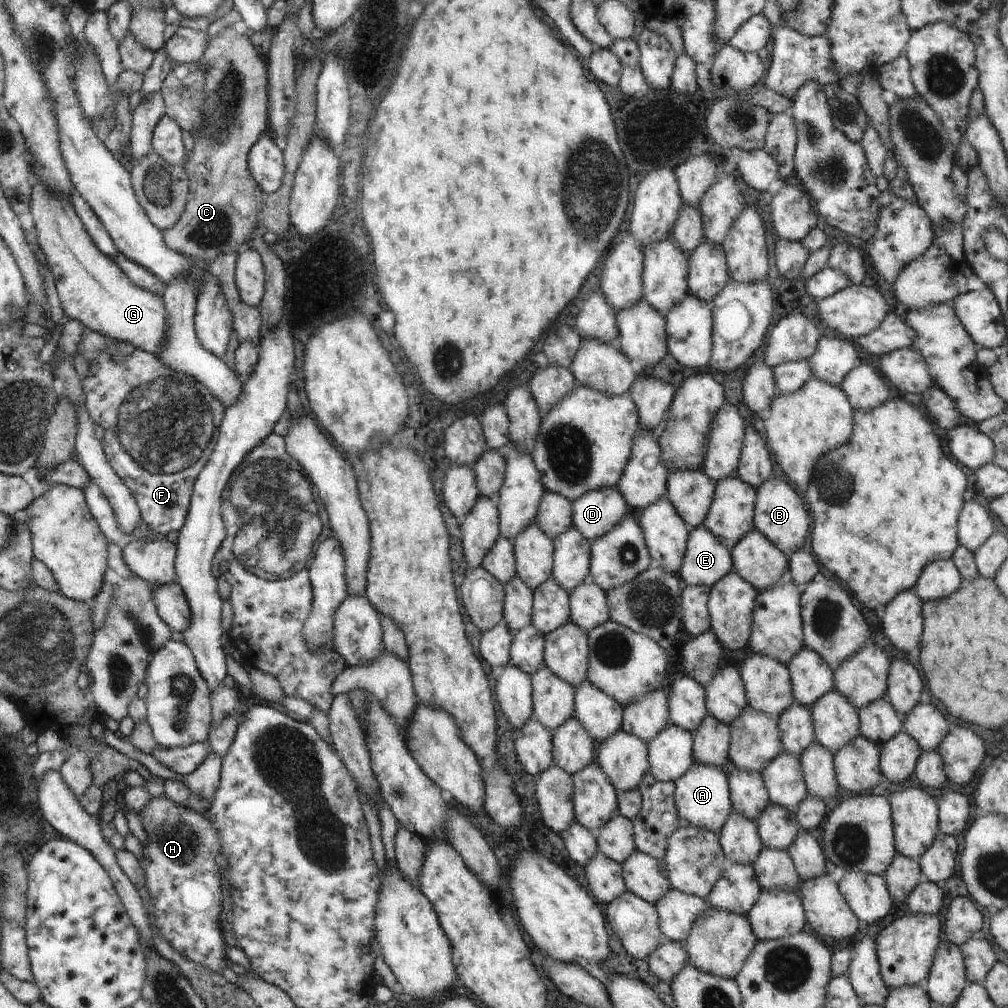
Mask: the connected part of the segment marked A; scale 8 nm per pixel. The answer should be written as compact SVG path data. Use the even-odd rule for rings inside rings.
M691 763L685 774L673 782L674 805L679 822L697 826L717 835L733 812L726 778L727 774L722 770L709 765Z

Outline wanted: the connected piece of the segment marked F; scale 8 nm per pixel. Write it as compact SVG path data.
M133 347L128 355L125 355L120 361L116 361L109 351L99 351L96 357L88 362L87 375L80 380L80 387L84 396L84 407L90 416L90 419L98 426L103 428L103 437L100 439L100 445L105 455L107 464L115 471L115 474L121 479L121 482L127 487L130 495L137 503L140 510L142 521L150 528L153 533L177 534L181 525L184 523L186 512L189 506L190 494L192 493L192 484L197 478L199 471L203 468L208 454L214 447L214 436L218 434L218 426L224 409L221 403L211 394L210 390L205 388L203 383L198 380L170 369L164 365L153 353L136 349Z

